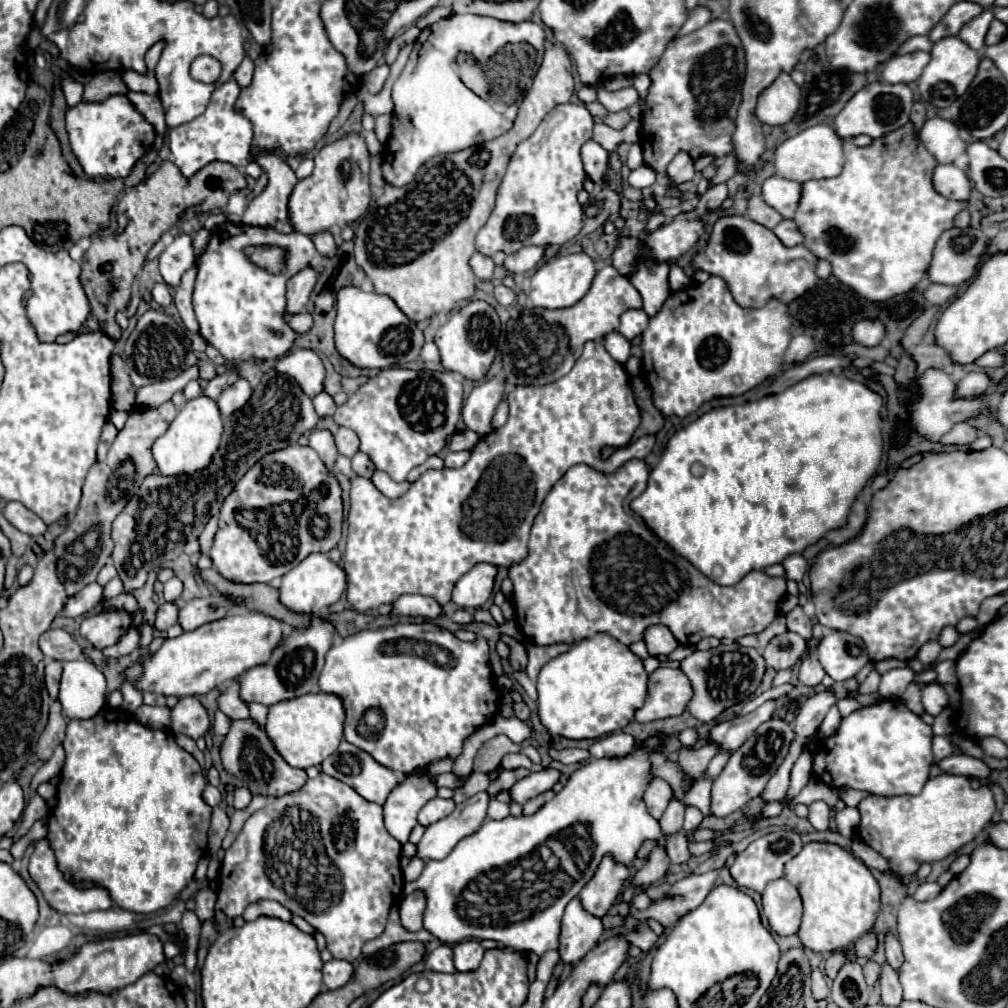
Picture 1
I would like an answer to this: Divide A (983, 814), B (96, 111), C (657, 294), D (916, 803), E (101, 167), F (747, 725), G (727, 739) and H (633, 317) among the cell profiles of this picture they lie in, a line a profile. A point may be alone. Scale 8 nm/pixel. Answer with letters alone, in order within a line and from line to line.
A D
B E
C
F G
H

